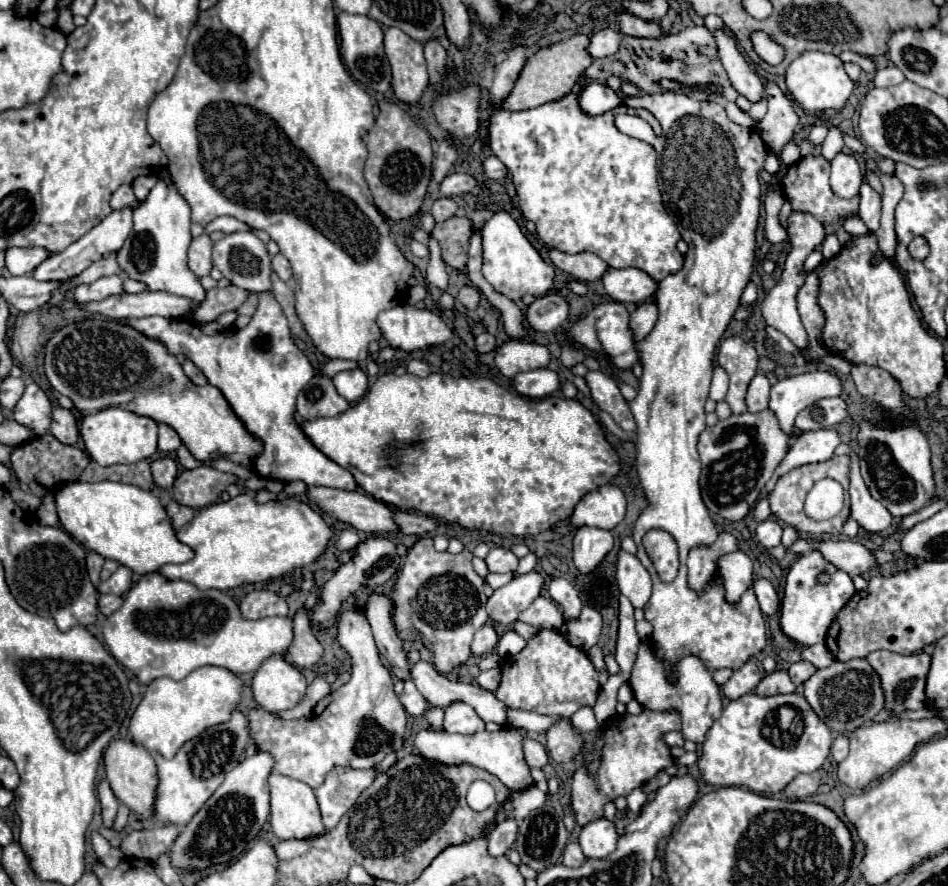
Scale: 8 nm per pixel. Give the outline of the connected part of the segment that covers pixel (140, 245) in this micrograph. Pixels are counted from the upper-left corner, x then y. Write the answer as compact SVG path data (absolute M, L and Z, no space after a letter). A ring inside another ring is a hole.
M165 174L157 176L157 184L151 188L149 196L135 208L133 212L133 230L129 238L125 240L123 248L117 252L117 262L119 266L127 272L129 278L141 280L149 286L149 290L165 290L177 296L187 296L195 302L205 300L205 288L199 284L199 278L187 268L187 248L191 244L191 208L187 200L177 192L177 186L173 180L167 180Z

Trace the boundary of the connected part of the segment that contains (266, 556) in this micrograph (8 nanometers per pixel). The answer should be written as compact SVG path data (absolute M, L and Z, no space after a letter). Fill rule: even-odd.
M239 494L237 498L231 498L227 502L217 502L207 508L201 508L195 512L193 520L187 522L179 532L177 540L187 544L195 556L185 564L165 564L159 568L159 574L167 580L185 580L201 590L231 590L241 584L257 584L271 578L279 578L287 574L293 568L301 568L317 560L329 544L331 528L325 524L325 520L315 512L309 504L295 500L295 498L279 498L267 504L257 504L251 496Z

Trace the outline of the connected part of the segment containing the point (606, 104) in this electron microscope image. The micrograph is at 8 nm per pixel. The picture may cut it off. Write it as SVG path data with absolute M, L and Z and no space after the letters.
M589 84L581 90L579 94L579 102L581 102L581 108L591 114L591 116L597 116L597 114L603 114L615 106L621 104L621 98L609 88L609 86L603 86L603 84Z

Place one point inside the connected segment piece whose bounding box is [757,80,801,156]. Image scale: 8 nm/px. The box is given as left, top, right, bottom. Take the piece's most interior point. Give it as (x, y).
(781, 124)

